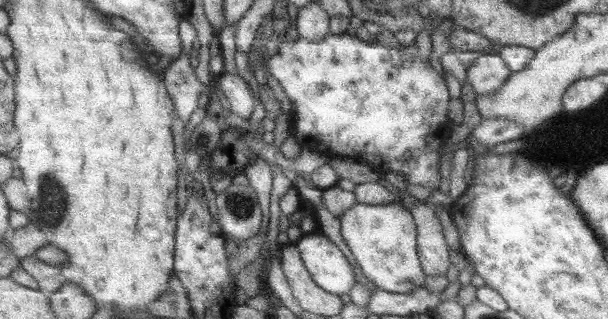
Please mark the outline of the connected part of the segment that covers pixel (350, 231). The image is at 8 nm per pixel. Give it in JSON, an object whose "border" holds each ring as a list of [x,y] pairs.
{"border":[[[353,204],[340,217],[340,234],[361,272],[376,289],[407,294],[423,287],[423,275],[416,251],[416,226],[409,210],[399,204]]]}

